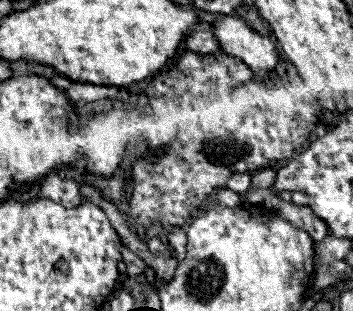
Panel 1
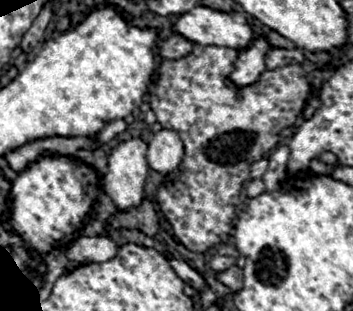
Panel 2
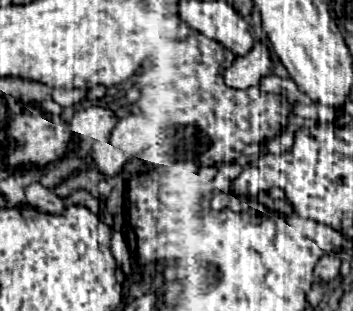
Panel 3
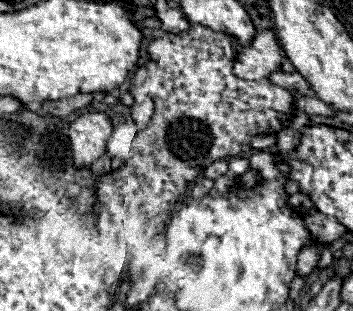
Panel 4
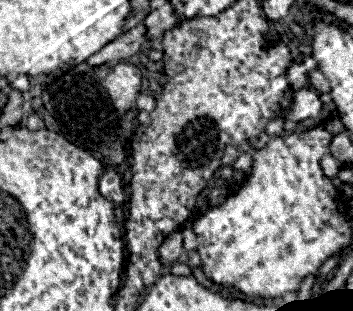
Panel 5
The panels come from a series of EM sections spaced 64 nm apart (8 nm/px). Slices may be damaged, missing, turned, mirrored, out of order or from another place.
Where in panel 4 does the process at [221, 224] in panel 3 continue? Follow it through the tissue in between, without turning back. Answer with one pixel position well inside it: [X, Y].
[231, 259]

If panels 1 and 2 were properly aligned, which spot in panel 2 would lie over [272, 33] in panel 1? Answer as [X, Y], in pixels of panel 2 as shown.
[242, 9]

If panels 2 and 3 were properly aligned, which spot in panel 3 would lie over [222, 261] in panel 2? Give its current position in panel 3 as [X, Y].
[164, 270]

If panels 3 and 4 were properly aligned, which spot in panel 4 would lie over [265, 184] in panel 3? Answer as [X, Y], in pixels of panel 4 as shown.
[274, 178]

